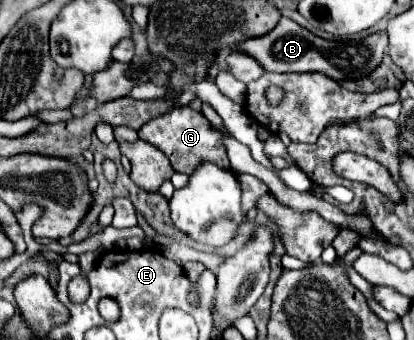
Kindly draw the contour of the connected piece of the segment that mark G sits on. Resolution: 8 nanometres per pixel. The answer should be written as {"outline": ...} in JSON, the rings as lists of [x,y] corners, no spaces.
{"outline":[[[175,106],[161,118],[149,120],[147,124],[143,124],[143,128],[139,128],[139,138],[159,148],[169,158],[175,172],[183,172],[189,176],[199,168],[201,162],[211,162],[217,164],[219,168],[229,168],[221,132],[211,128],[209,120],[201,112],[195,112],[189,106]]]}

